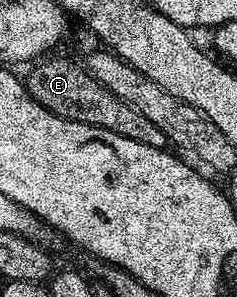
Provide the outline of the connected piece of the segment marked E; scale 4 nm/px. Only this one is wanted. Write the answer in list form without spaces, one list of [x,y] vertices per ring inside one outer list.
[[[46,57],[35,62],[29,68],[30,76],[25,76],[24,79],[26,90],[37,103],[44,105],[44,109],[68,121],[80,121],[84,125],[120,133],[120,137],[132,137],[132,141],[140,141],[144,145],[160,148],[167,146],[167,137],[159,127],[152,125],[152,121],[148,121],[148,117],[144,117],[136,108],[130,107],[124,101],[120,101],[120,97],[104,89],[90,76],[90,72],[81,62],[73,63],[70,59],[50,58],[54,57]]]

